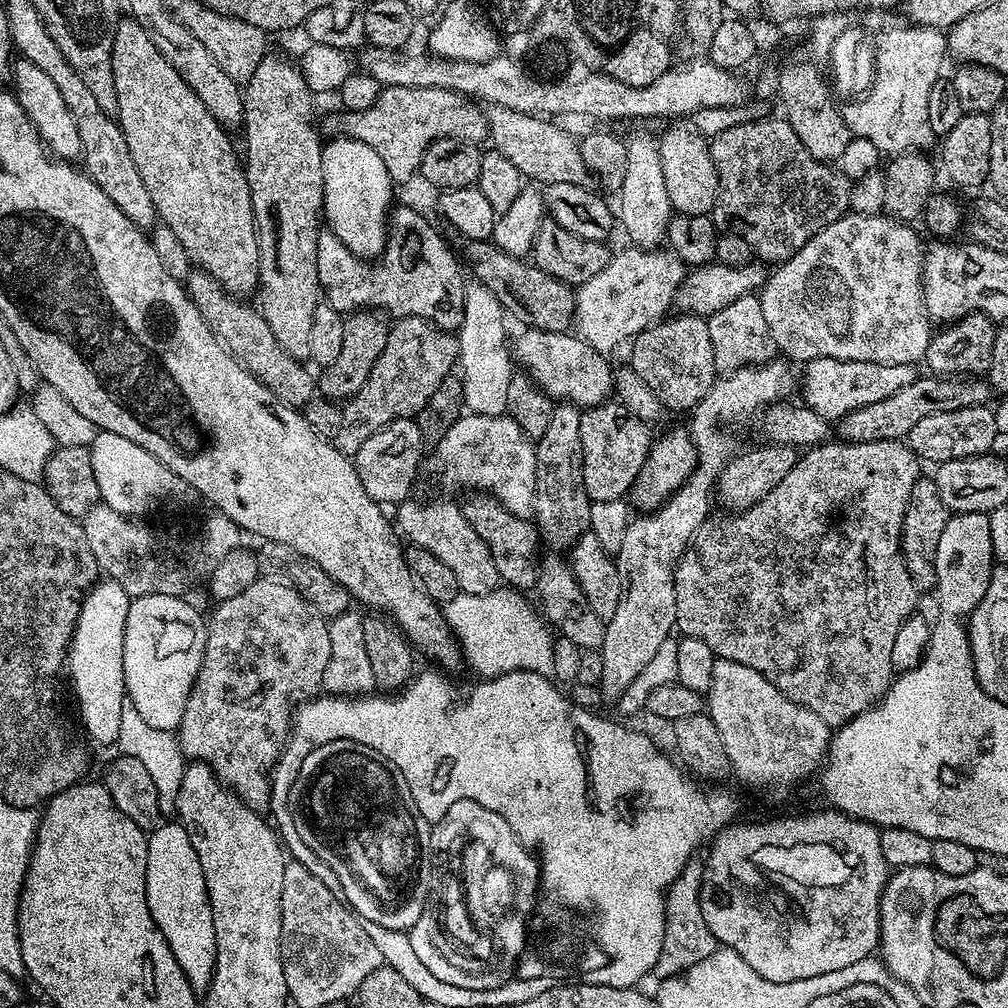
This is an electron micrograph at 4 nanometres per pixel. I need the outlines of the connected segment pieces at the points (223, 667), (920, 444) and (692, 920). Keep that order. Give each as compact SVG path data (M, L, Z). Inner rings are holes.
M261 576L243 594L219 601L215 607L206 620L208 641L202 666L178 729L180 749L189 761L210 766L221 784L232 789L246 806L263 813L272 799L272 769L292 731L294 705L321 691L322 674L330 662L328 620L314 611L298 590L269 576Z
M979 404L978 406L966 406L964 410L946 410L942 414L930 414L927 418L920 419L910 430L906 437L906 443L921 461L929 462L932 466L957 460L958 458L974 458L975 456L987 456L998 441L1000 431L996 425L996 414L991 407Z
M686 870L680 874L665 895L665 924L663 948L658 962L653 968L653 975L657 979L677 976L690 969L703 958L707 958L718 947L716 939L710 932L706 920L702 915L700 902L701 878L703 873L696 870Z

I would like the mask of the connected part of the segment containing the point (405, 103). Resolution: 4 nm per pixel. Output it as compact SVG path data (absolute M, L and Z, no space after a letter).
M394 86L393 88L381 87L379 94L370 106L357 108L355 110L339 110L333 116L328 116L322 124L322 132L328 138L347 138L366 142L378 158L382 158L382 166L390 174L390 178L397 185L404 184L413 175L420 171L420 163L426 154L426 150L436 140L442 138L454 138L455 140L465 140L467 144L479 145L480 140L487 141L488 118L485 109L477 103L475 99L465 98L458 92L451 92L445 88L411 88L410 86Z

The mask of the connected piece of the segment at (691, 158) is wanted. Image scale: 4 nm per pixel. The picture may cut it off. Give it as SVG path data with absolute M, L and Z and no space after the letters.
M691 123L673 124L676 125L658 136L662 178L666 182L666 194L672 203L673 213L709 215L718 194L718 170L714 170L714 158L709 141L697 128L692 127Z

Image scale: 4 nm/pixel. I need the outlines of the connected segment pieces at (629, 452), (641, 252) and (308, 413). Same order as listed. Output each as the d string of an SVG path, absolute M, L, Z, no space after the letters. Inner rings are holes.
M619 402L595 404L593 408L581 411L582 418L582 482L586 486L586 494L592 502L610 502L623 500L632 491L632 484L639 476L647 454L654 439L653 433L648 433L649 421L638 418L638 414L630 414L626 406Z
M628 246L625 252L620 252L609 259L608 265L602 270L598 270L598 274L594 274L594 278L590 278L586 283L579 285L575 289L576 293L576 314L574 317L574 332L575 335L579 336L580 339L585 340L590 346L594 346L594 350L603 352L605 354L611 353L611 348L616 348L620 343L631 341L637 334L643 332L644 329L652 327L653 324L657 323L665 315L664 312L668 307L673 307L676 299L676 292L680 288L680 285L684 283L684 277L686 275L686 265L674 255L670 250L653 250L650 248L637 248L635 246Z
M399 317L388 329L386 346L382 354L378 354L378 362L374 362L366 386L343 402L314 398L304 405L303 414L326 442L333 444L344 456L355 457L362 442L366 442L370 434L382 430L382 426L417 416L442 378L453 375L459 359L460 342L453 333L434 326L426 318Z

